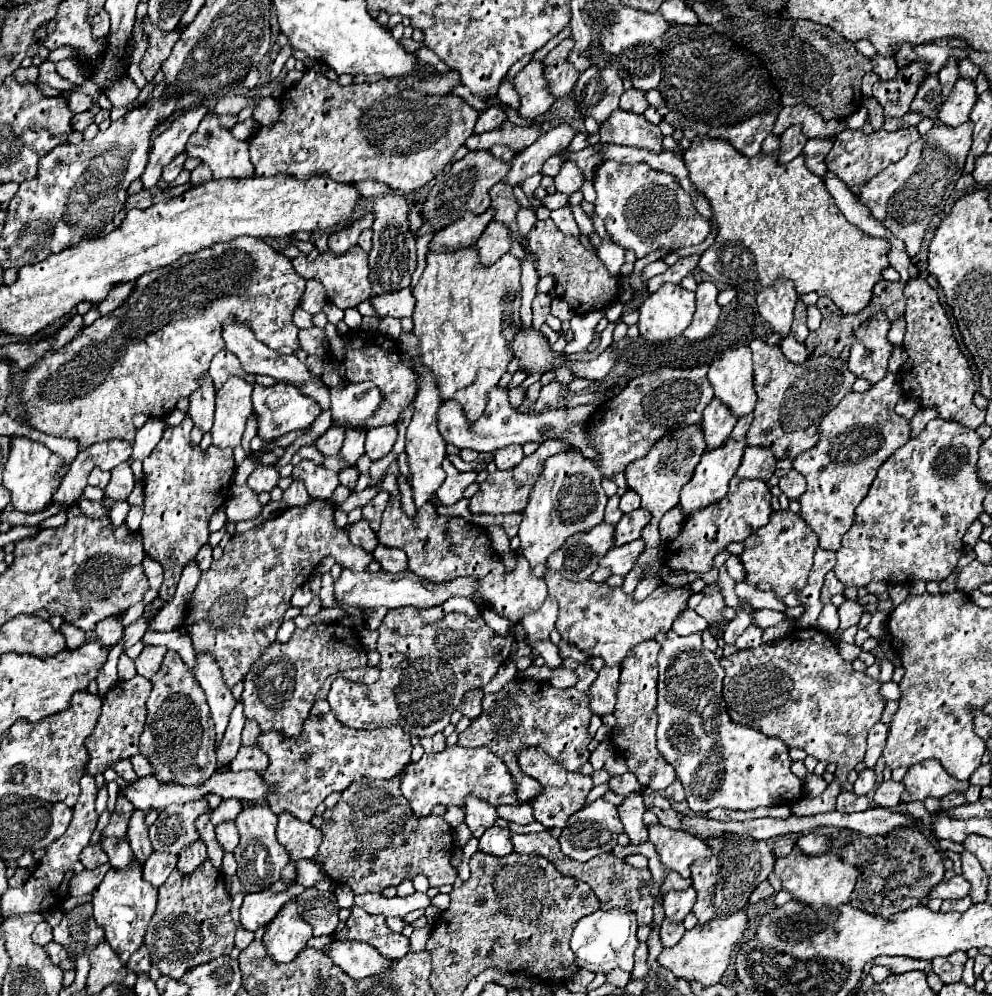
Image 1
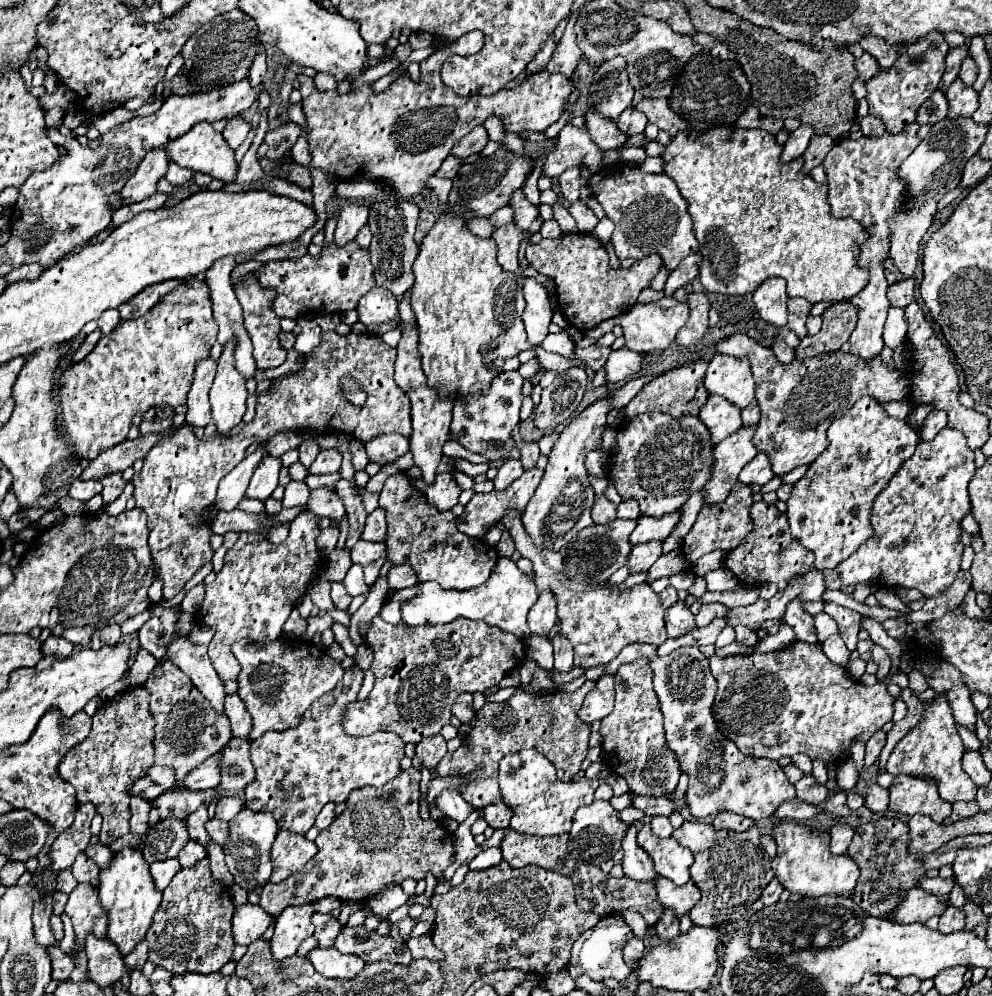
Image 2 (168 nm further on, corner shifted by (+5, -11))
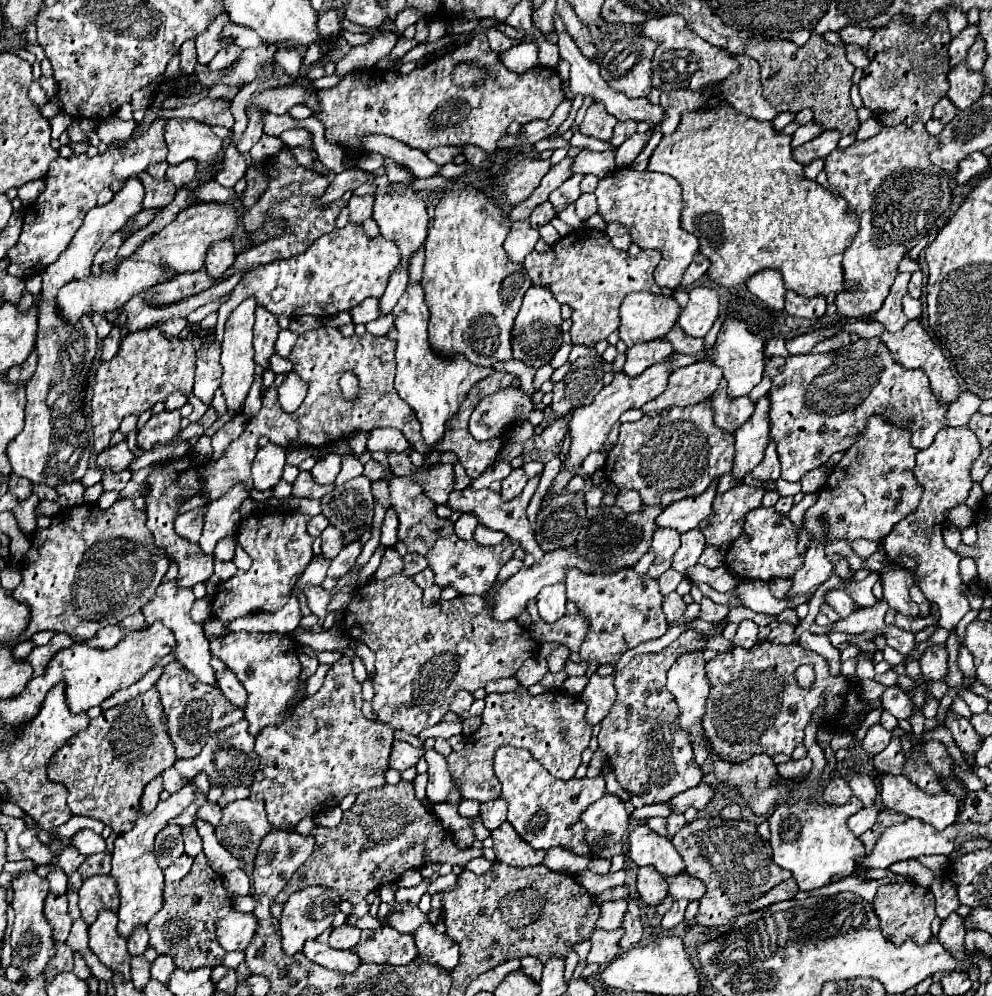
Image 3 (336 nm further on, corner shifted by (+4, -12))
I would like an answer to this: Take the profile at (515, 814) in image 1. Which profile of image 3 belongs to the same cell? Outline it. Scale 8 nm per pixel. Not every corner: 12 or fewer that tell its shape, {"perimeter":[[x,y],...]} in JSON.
{"perimeter":[[502,798],[484,802],[480,816],[488,830],[506,820]]}

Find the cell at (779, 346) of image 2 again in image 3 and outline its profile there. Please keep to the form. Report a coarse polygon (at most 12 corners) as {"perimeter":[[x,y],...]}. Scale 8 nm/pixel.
{"perimeter":[[784,338],[766,342],[768,356],[790,356]]}

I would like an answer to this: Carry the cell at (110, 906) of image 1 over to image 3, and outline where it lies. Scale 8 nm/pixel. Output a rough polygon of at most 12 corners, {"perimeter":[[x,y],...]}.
{"perimeter":[[192,780],[138,814],[114,842],[112,872],[128,938],[162,908],[154,838],[194,800]]}

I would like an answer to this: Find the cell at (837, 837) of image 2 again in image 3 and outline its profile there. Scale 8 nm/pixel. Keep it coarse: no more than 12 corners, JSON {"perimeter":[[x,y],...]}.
{"perimeter":[[862,808],[846,824],[854,836],[874,826],[878,808]]}

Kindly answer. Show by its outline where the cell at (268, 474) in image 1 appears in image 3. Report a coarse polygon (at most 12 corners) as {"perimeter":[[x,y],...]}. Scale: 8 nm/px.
{"perimeter":[[260,448],[252,462],[254,490],[272,490],[284,468],[284,448]]}

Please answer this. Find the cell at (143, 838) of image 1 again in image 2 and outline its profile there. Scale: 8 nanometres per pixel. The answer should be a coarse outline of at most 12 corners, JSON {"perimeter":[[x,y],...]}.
{"perimeter":[[131,797],[131,833],[143,835],[149,827],[151,801]]}

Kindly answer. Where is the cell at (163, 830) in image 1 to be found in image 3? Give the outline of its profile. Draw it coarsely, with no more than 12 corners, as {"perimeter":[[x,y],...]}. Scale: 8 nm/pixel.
{"perimeter":[[182,828],[158,832],[154,854],[160,868],[184,854]]}

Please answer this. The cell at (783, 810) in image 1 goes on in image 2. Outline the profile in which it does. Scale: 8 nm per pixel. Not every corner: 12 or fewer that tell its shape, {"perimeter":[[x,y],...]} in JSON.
{"perimeter":[[729,813],[713,819],[717,829],[745,831],[753,825],[751,819]]}

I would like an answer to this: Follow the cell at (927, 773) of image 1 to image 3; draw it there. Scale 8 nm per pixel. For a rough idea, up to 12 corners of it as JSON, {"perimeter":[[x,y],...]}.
{"perimeter":[[882,776],[888,810],[930,822],[954,824],[956,796],[926,796],[906,776]]}

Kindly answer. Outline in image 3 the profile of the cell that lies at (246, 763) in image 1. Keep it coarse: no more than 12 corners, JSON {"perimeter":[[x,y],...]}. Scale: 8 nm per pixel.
{"perimeter":[[242,718],[198,758],[176,760],[182,778],[216,786],[250,786],[258,768]]}

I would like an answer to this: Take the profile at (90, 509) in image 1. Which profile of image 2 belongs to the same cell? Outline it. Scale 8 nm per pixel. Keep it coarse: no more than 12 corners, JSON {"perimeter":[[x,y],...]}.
{"perimeter":[[69,495],[57,501],[65,515],[79,515],[83,511],[81,501]]}

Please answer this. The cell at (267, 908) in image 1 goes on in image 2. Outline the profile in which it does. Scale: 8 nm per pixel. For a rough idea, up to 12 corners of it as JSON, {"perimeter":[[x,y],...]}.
{"perimeter":[[241,905],[233,915],[235,945],[249,945],[273,923],[259,905]]}

